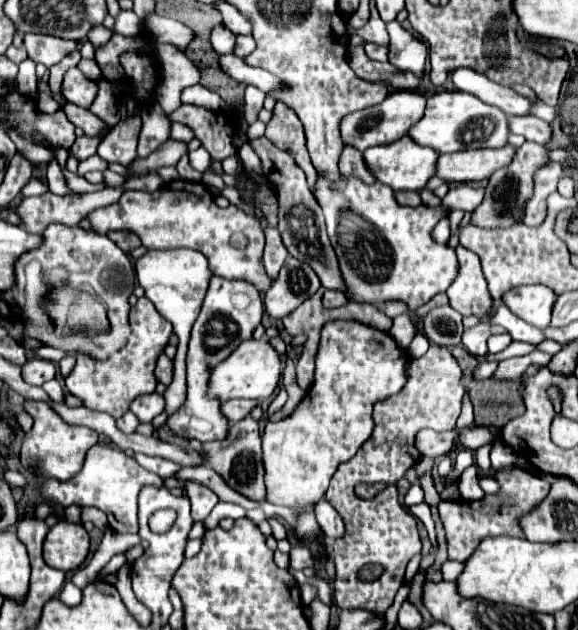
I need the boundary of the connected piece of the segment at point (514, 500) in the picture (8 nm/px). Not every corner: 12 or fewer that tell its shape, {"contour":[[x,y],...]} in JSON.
{"contour":[[519,468],[493,474],[497,494],[441,500],[449,560],[481,536],[519,536],[551,478]]}

